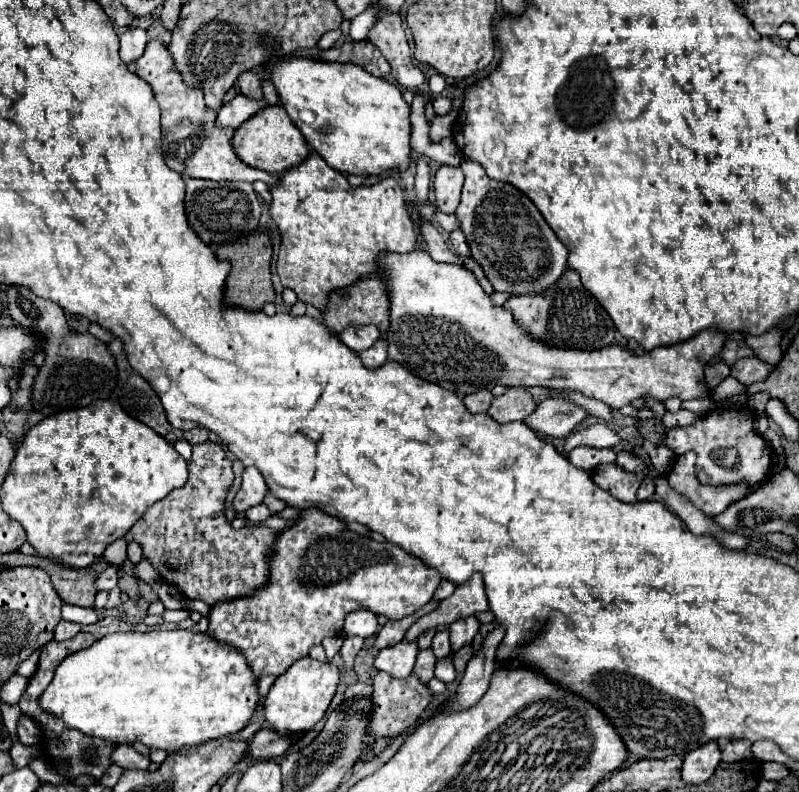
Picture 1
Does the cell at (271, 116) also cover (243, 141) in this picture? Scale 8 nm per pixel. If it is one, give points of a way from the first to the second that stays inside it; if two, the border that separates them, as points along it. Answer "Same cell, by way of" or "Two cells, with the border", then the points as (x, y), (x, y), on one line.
Same cell, by way of (268, 129)

